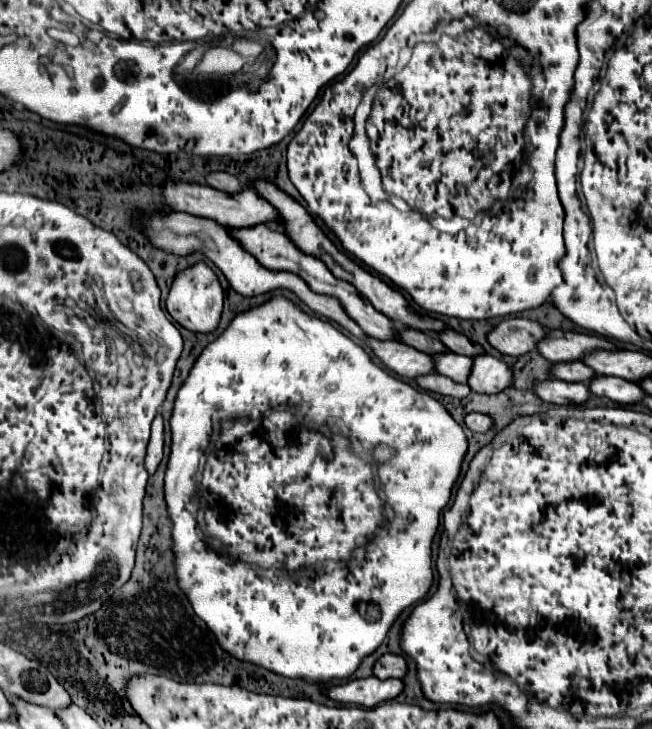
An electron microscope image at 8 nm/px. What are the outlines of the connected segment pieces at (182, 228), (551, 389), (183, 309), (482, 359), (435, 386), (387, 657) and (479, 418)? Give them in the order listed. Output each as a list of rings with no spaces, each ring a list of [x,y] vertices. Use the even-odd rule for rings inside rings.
[[[168,212],[168,214],[156,214],[156,216],[150,216],[144,220],[144,230],[150,238],[150,242],[156,246],[156,248],[162,248],[166,252],[172,252],[172,254],[180,254],[180,256],[186,256],[194,250],[198,252],[204,252],[222,272],[224,276],[228,278],[230,286],[240,292],[242,296],[256,296],[256,294],[264,294],[264,292],[270,292],[272,288],[288,288],[292,290],[310,310],[314,310],[318,316],[324,316],[332,322],[336,322],[338,326],[342,326],[344,330],[348,330],[352,336],[356,336],[358,340],[368,340],[368,334],[364,334],[362,328],[358,328],[358,324],[344,312],[340,300],[336,300],[334,296],[326,296],[326,294],[316,294],[308,288],[308,284],[292,274],[292,272],[274,272],[274,270],[268,270],[264,266],[258,264],[258,260],[246,252],[240,242],[232,236],[232,232],[214,222],[214,220],[208,220],[208,218],[200,218],[200,216],[192,216],[192,214],[186,214],[186,212]]]
[[[548,380],[536,382],[536,396],[550,404],[584,404],[592,392],[586,384],[580,382],[564,382],[564,380]]]
[[[196,262],[194,266],[176,272],[170,286],[170,296],[166,298],[166,310],[178,324],[182,324],[192,332],[214,332],[220,322],[222,302],[224,302],[224,292],[218,282],[218,276],[208,264]]]
[[[476,356],[468,386],[478,394],[500,394],[512,386],[512,370],[494,356]]]
[[[428,374],[428,376],[420,376],[416,378],[420,388],[426,388],[428,392],[436,392],[442,396],[452,396],[452,398],[466,398],[472,390],[466,388],[466,384],[458,384],[442,374]]]
[[[384,654],[376,666],[374,666],[374,674],[380,680],[386,678],[404,678],[406,676],[406,660],[400,654]]]
[[[472,412],[464,418],[466,426],[472,430],[472,432],[488,432],[492,426],[494,426],[494,420],[486,414],[478,414],[478,412]]]

